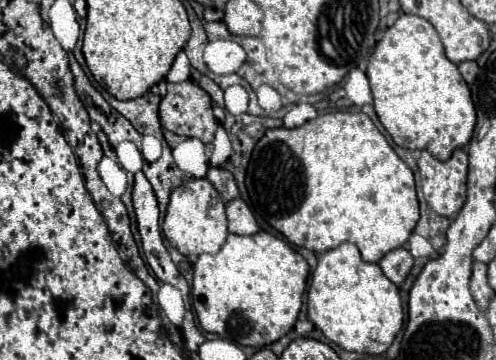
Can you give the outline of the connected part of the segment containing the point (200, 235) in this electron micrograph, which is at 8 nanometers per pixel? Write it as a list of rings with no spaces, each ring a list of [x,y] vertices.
[[[190,178],[170,194],[168,212],[162,224],[162,232],[172,248],[184,256],[200,256],[204,252],[216,254],[228,236],[224,202],[216,188],[206,178]]]

